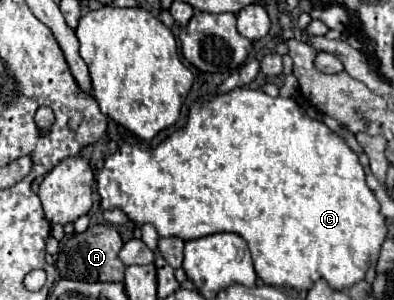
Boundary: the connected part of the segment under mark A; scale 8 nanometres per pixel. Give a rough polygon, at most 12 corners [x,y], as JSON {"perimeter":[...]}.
{"perimeter":[[110,225],[72,235],[58,253],[60,277],[122,281],[122,239]]}

